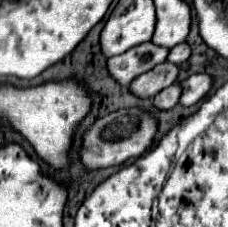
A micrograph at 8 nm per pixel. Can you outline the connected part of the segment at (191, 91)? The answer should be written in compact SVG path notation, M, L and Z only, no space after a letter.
M198 73L198 75L190 75L180 85L182 85L182 95L180 95L178 103L182 107L192 107L200 99L206 97L206 93L210 91L210 85L212 85L212 77L204 75L204 73Z

